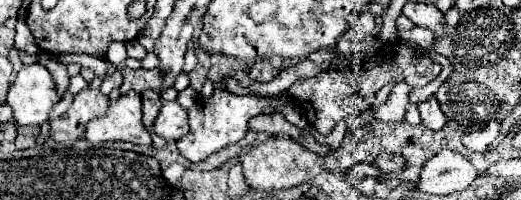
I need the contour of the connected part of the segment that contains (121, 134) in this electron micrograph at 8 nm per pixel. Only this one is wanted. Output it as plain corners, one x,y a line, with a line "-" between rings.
133,91
111,101
107,113
89,121
85,139
91,143
129,141
135,145
151,145
151,135
141,123
141,97

